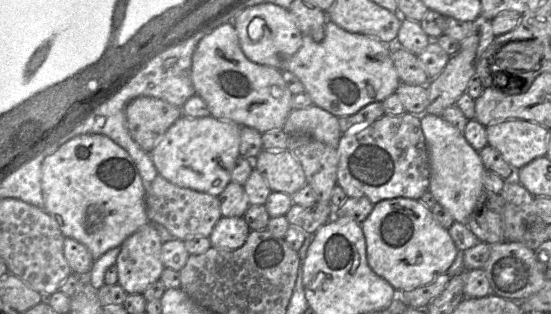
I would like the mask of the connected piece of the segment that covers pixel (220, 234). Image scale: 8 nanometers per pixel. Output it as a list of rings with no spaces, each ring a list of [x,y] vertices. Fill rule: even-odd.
[[[221,217],[215,224],[209,240],[211,246],[224,250],[235,250],[241,247],[250,232],[243,217]]]

